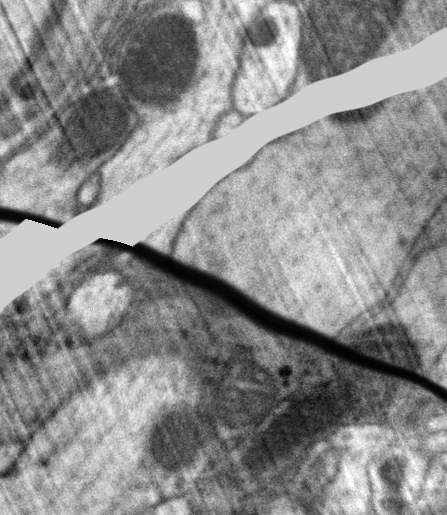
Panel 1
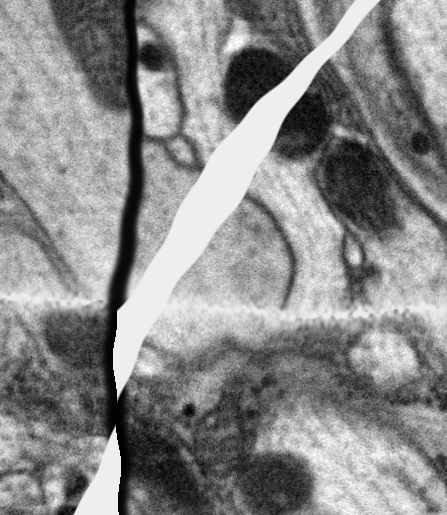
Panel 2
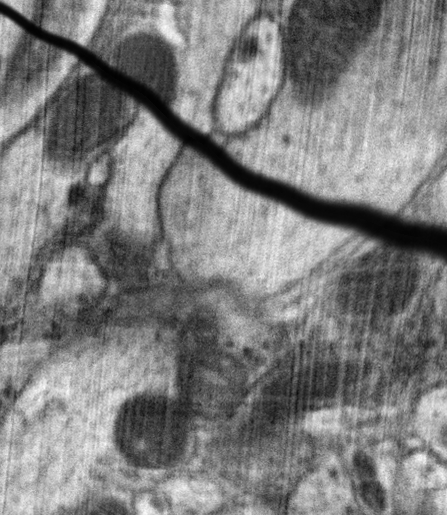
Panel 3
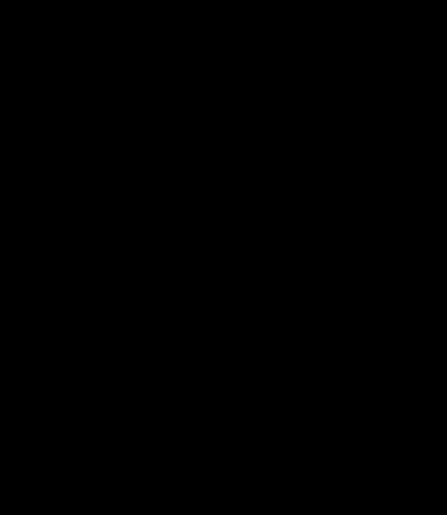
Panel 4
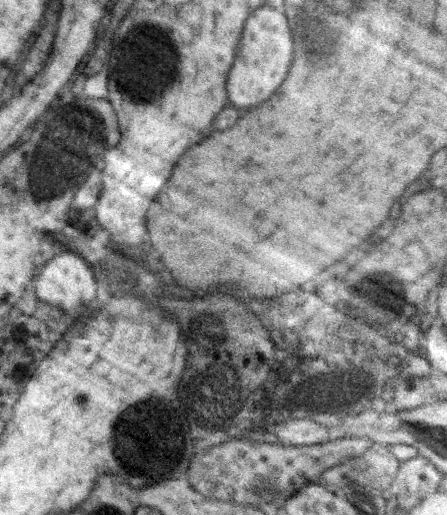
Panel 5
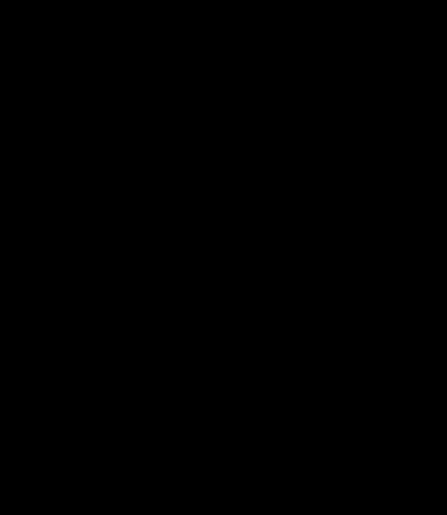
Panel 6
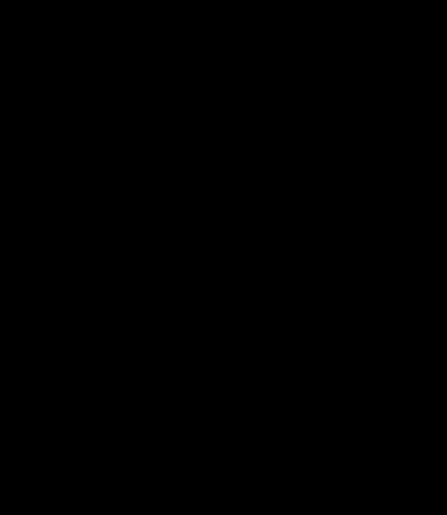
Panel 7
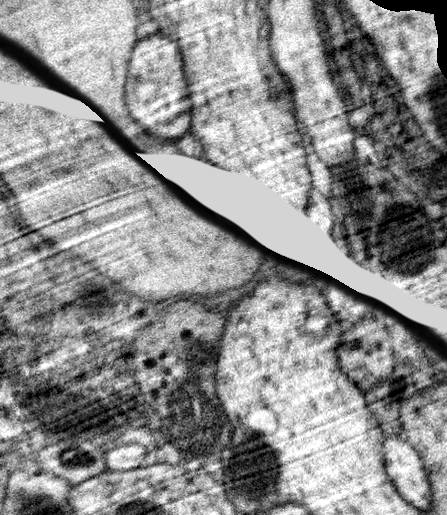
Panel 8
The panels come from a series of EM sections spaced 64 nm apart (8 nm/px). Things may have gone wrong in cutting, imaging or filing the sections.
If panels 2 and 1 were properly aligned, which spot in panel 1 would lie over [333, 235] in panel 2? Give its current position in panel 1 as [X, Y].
[113, 172]

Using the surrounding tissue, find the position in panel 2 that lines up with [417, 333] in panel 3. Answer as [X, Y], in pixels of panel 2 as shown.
[35, 369]

